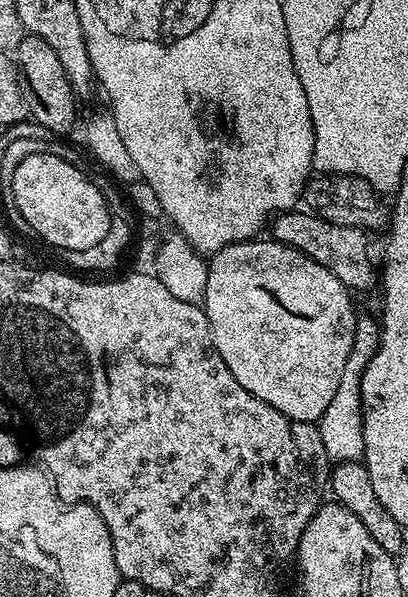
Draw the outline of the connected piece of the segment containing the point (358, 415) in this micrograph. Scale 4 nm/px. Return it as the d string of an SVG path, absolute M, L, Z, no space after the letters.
M358 314L354 325L353 347L350 349L349 359L338 379L337 391L333 399L322 413L317 424L322 443L325 444L328 458L335 463L341 461L360 460L364 451L362 405L360 403L360 376L369 359L379 349L380 322L369 315Z

